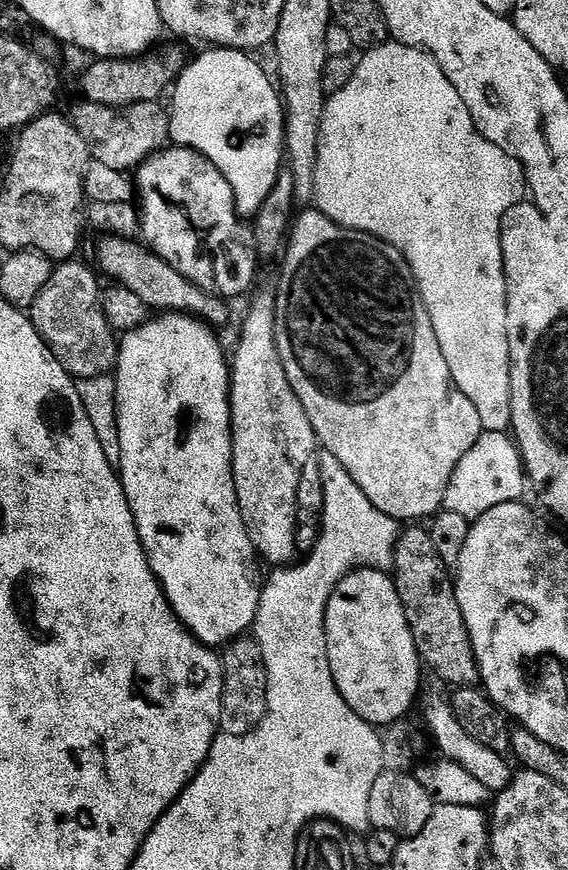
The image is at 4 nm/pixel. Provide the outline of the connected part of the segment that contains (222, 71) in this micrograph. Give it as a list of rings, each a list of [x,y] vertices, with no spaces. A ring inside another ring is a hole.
[[[209,47],[197,60],[190,61],[180,76],[178,72],[170,92],[175,143],[200,152],[232,181],[236,190],[248,188],[259,176],[266,175],[268,163],[278,156],[273,146],[266,146],[272,130],[268,130],[268,134],[252,132],[252,126],[276,126],[282,121],[282,100],[272,100],[276,92],[270,92],[270,86],[258,76],[252,59],[251,55],[242,58],[242,50],[238,48]],[[260,136],[264,136],[264,140],[256,146]]]

